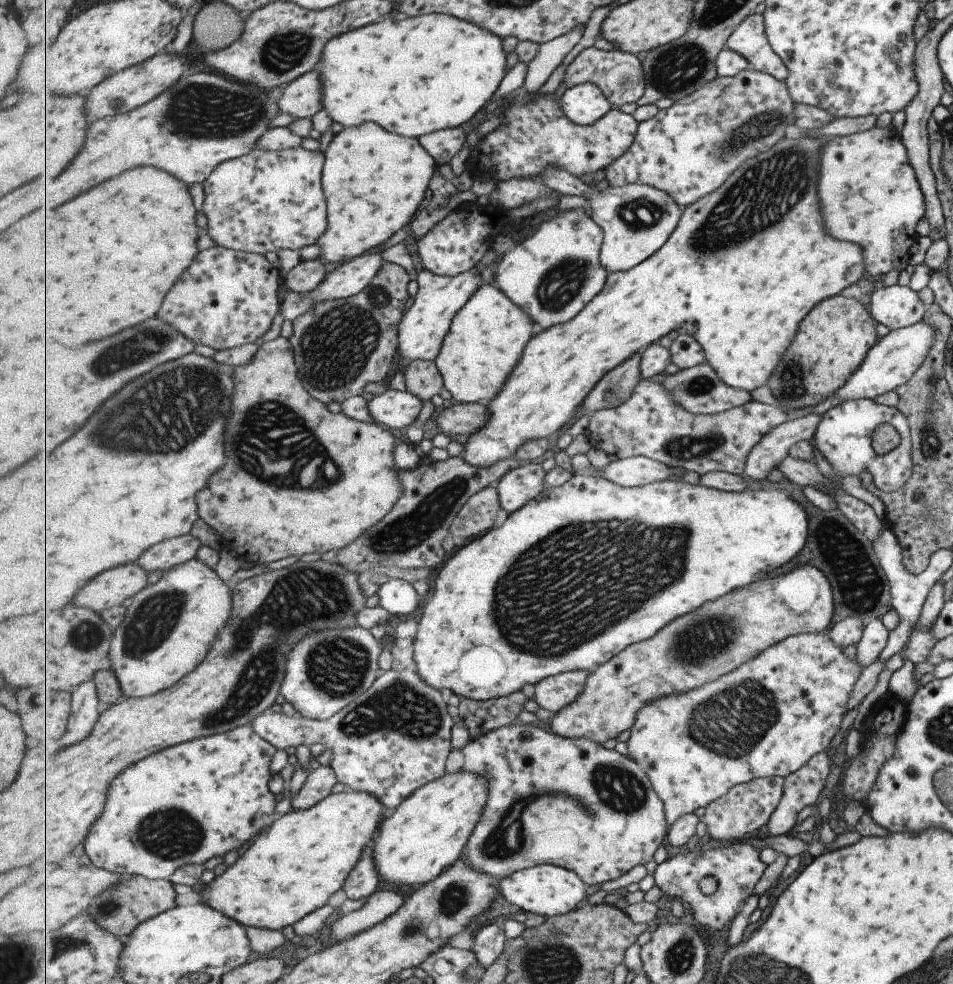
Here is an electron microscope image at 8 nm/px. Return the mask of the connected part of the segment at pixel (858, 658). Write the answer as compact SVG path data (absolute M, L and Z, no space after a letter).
M871 619L864 625L861 640L856 644L855 662L861 666L869 666L879 656L885 646L888 630L880 619Z

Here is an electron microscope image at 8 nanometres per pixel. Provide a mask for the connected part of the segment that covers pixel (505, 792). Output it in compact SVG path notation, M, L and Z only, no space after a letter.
M521 722L472 739L461 752L465 754L462 770L489 780L485 812L462 858L473 870L505 879L517 871L554 864L576 872L592 889L621 878L639 864L647 864L667 840L670 825L666 805L647 772L629 755L607 750L588 738L565 738Z

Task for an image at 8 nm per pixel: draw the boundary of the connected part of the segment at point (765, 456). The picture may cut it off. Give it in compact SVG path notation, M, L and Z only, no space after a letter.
M809 413L773 428L751 451L744 475L753 480L767 478L773 468L779 469L791 447L798 442L809 441L817 430L819 420L821 415Z

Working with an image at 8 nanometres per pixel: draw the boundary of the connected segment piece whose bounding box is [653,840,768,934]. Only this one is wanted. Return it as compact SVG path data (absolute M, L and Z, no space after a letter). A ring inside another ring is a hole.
M752 840L708 845L701 850L695 848L659 863L653 874L655 884L665 895L681 898L688 903L695 924L712 934L729 926L737 916L739 906L754 894L753 890L757 888L768 867L759 856L760 849L761 846ZM707 876L714 876L717 881L717 890L711 895L703 894L703 890L699 890L699 879L703 880Z

